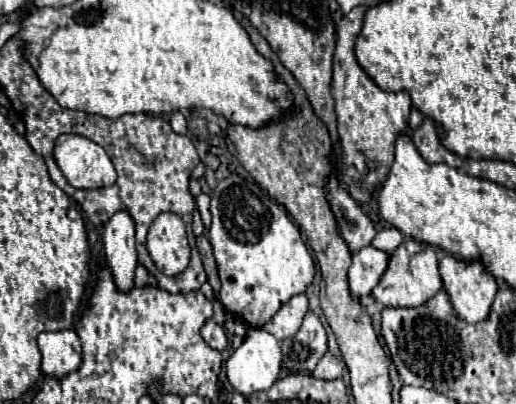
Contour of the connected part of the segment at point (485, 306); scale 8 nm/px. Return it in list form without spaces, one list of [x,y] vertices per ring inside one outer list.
[[[446,252],[440,260],[440,276],[444,282],[444,290],[450,294],[454,310],[462,320],[476,324],[488,316],[498,284],[496,278],[486,270],[486,264],[482,260],[460,260],[454,254]]]

